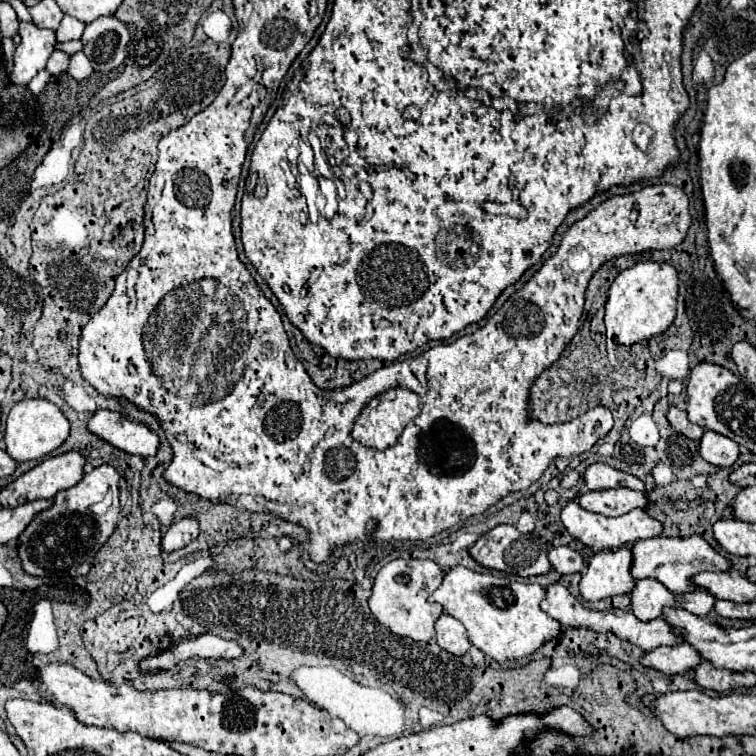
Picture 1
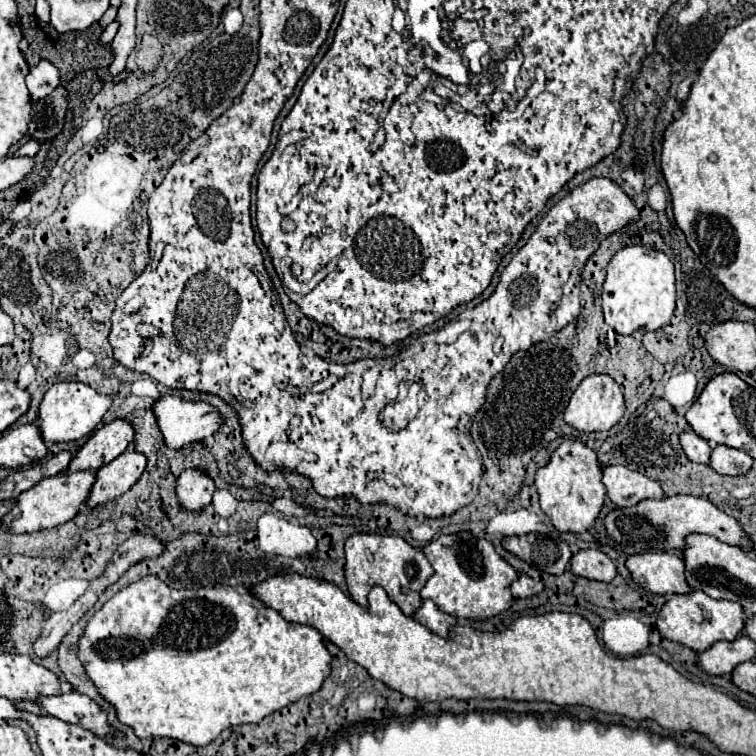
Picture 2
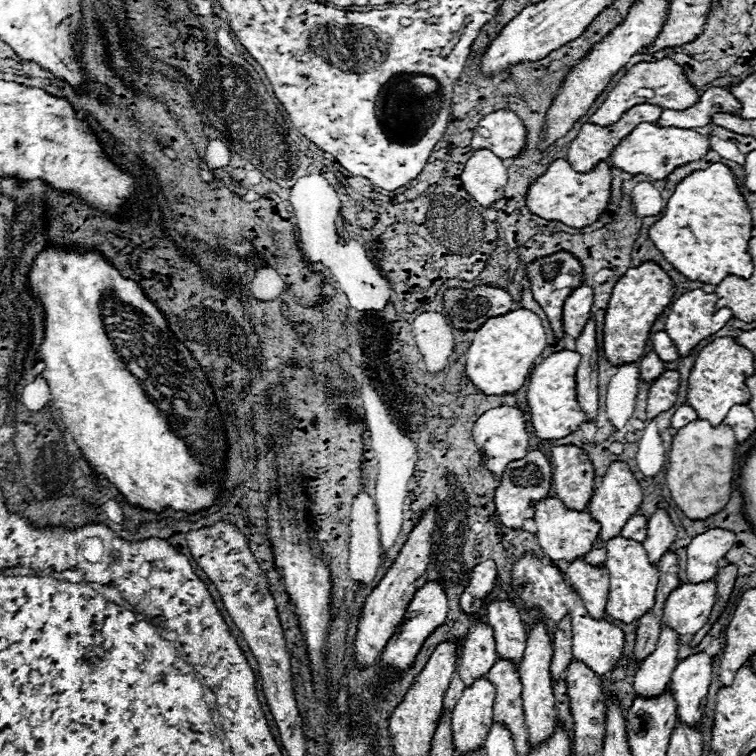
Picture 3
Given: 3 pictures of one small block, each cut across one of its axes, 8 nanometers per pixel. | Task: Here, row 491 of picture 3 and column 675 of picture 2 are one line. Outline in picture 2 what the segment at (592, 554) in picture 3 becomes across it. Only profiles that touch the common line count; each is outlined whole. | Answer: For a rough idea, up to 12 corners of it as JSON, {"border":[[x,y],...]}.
{"border":[[700,590],[674,594],[656,626],[704,652],[736,640],[744,608]]}

